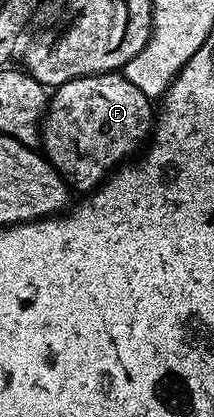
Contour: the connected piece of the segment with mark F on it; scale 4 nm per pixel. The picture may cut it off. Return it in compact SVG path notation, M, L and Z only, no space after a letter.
M120 71L91 74L68 80L52 93L41 126L39 144L49 165L65 179L70 189L74 193L81 192L77 194L89 194L100 188L118 165L132 157L129 155L136 150L137 144L144 145L150 139L154 123L154 101L143 94L139 86L131 86L131 82Z

